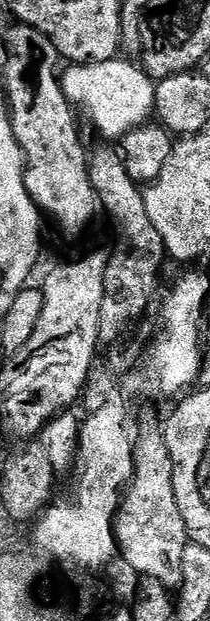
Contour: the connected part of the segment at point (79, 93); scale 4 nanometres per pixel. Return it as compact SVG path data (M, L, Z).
M127 59L93 61L89 65L72 64L61 73L63 94L76 110L87 109L103 139L122 139L131 130L148 124L155 111L156 82L138 64L130 65L123 60Z

